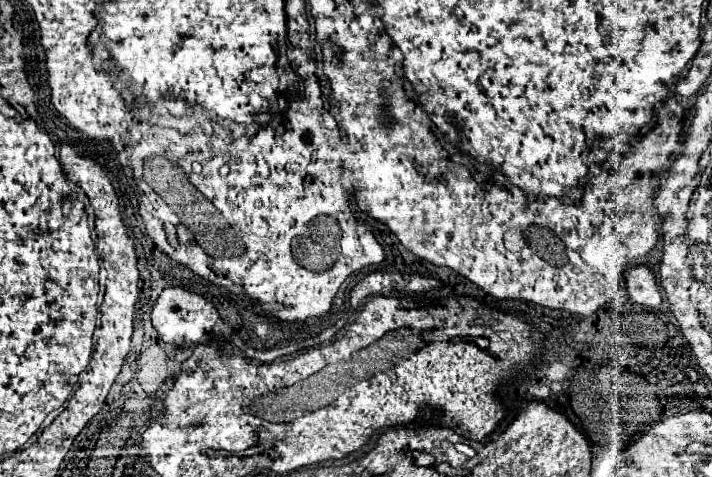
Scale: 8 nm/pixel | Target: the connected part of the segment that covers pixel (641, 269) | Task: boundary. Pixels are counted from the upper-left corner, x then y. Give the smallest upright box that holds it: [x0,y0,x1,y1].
[625,265,661,309]

